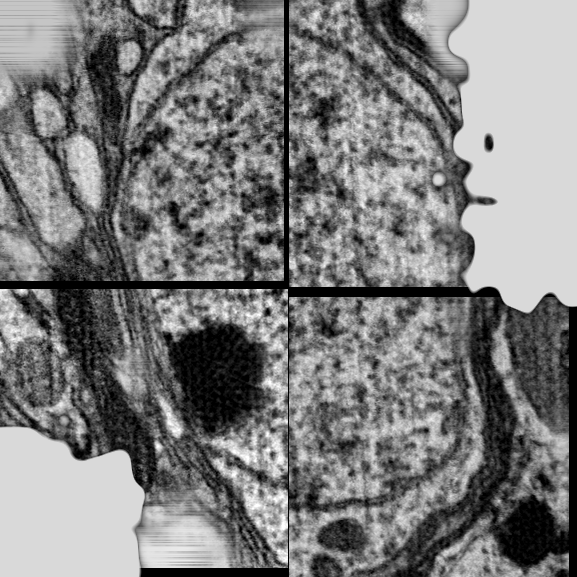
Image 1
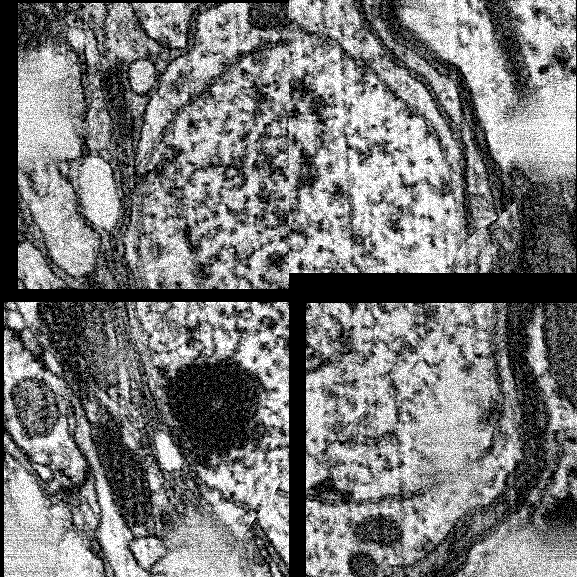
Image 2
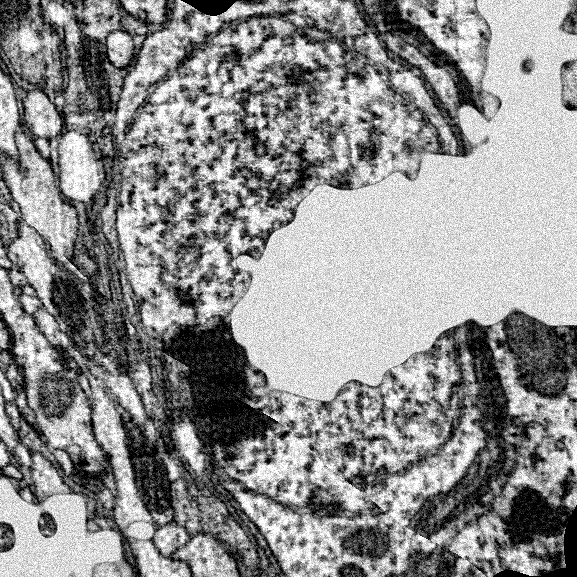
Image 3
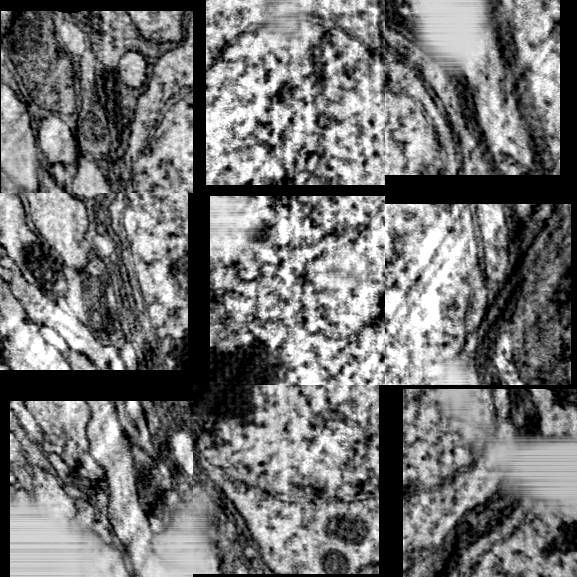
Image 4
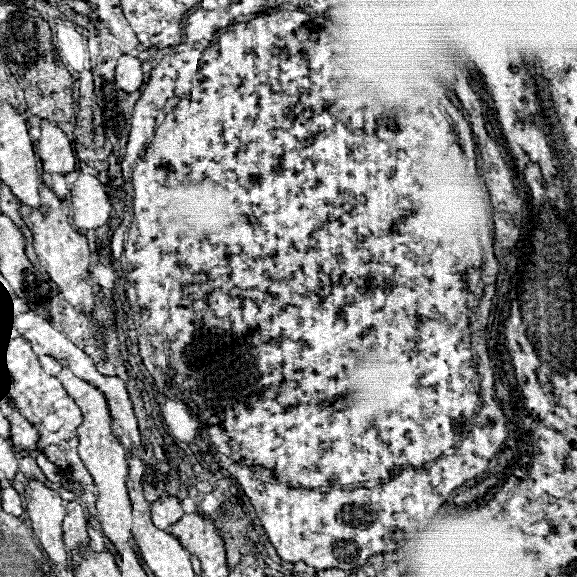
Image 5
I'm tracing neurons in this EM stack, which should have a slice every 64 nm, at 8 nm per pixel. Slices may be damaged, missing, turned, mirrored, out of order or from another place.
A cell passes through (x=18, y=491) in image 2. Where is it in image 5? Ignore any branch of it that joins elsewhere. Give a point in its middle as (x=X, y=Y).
(x=46, y=510)

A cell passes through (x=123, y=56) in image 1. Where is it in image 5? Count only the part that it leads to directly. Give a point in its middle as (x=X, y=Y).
(x=129, y=71)

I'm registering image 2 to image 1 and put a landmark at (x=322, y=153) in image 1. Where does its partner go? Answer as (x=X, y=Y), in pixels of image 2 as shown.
(x=318, y=150)

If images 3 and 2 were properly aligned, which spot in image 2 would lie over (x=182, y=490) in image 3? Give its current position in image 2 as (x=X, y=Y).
(x=163, y=503)

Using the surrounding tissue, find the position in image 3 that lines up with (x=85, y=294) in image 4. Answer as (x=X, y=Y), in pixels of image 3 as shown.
(x=103, y=321)

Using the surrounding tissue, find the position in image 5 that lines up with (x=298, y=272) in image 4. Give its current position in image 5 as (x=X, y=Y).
(x=284, y=253)

